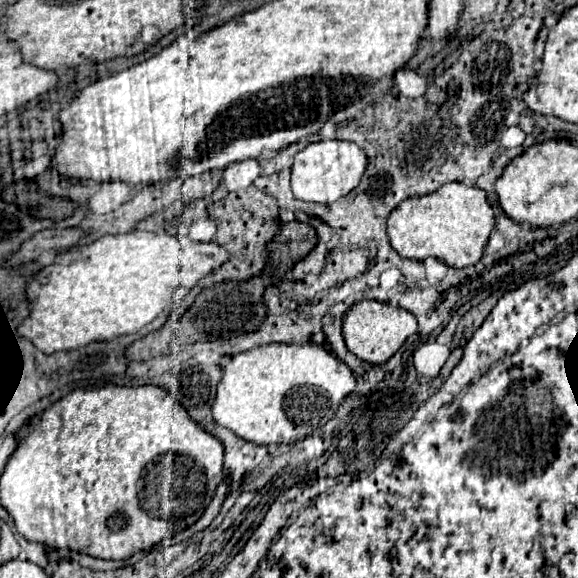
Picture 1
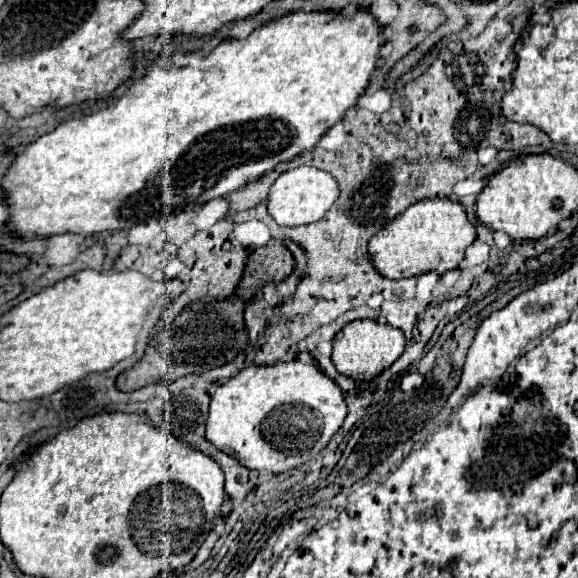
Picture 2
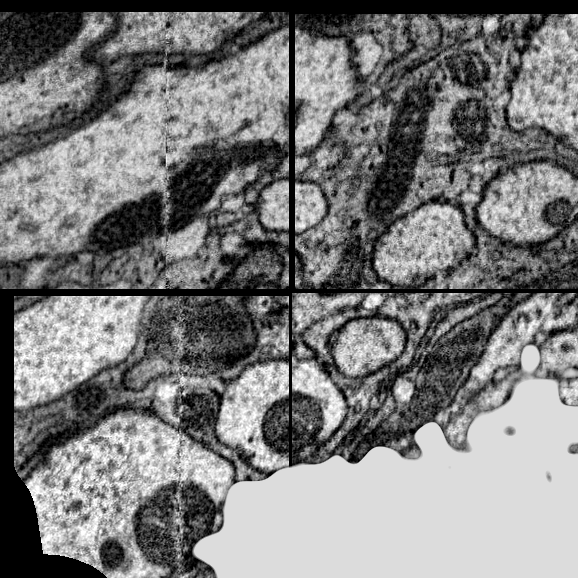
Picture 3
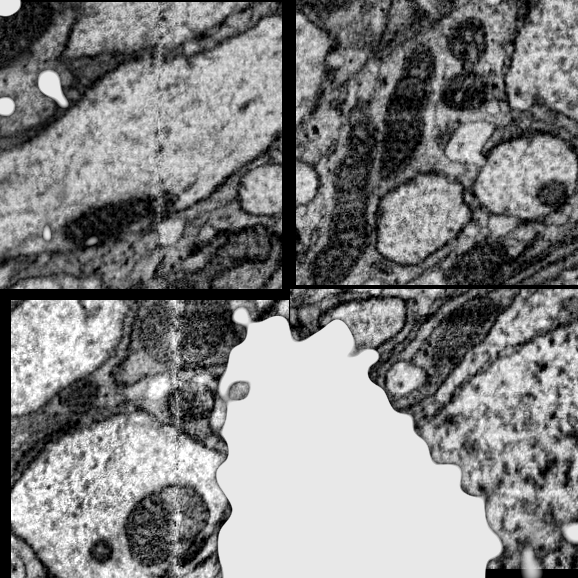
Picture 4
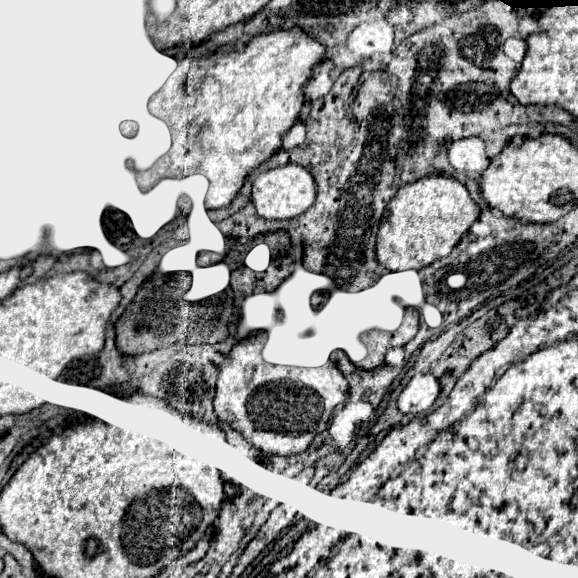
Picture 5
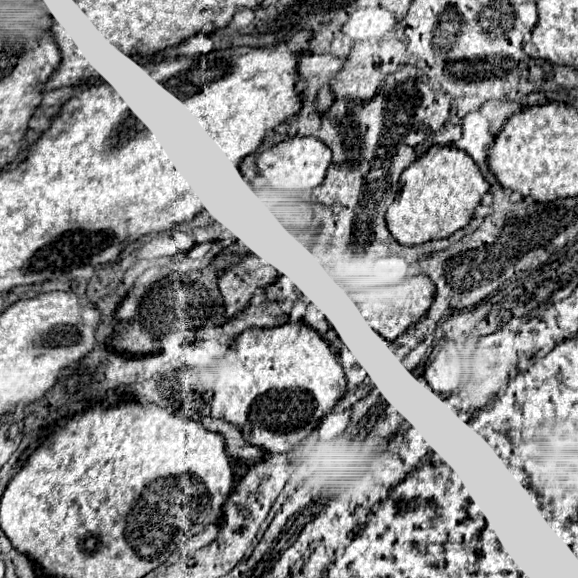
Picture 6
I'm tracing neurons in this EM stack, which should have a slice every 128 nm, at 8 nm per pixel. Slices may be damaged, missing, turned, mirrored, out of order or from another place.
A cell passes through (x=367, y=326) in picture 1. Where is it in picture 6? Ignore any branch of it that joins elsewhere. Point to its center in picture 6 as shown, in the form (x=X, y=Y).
(x=388, y=311)

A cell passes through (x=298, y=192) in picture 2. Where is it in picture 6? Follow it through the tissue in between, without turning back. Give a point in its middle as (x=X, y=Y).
(x=298, y=164)

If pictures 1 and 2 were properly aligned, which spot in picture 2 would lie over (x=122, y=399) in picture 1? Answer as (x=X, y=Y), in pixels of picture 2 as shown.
(x=116, y=437)

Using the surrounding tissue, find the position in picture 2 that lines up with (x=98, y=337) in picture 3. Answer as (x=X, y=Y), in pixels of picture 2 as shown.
(x=85, y=331)

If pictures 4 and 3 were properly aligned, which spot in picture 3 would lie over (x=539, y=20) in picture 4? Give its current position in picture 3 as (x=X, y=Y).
(x=537, y=38)

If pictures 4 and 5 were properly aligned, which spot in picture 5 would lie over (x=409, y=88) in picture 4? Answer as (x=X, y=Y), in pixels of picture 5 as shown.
(x=424, y=96)

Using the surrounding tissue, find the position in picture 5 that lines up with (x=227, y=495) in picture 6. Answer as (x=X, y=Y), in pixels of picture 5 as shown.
(x=215, y=505)

